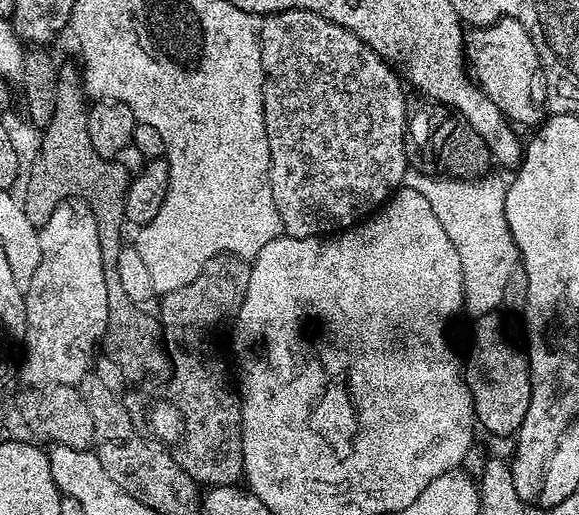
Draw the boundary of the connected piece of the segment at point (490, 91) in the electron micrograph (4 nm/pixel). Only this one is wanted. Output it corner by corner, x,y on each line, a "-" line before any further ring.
501,17
493,25
481,25
473,28
466,45
466,57
470,62
474,80
480,90
507,115
508,120
520,125
541,124
542,116
536,110
536,104
546,97
544,74
541,72
540,56
534,47
534,39
512,17

